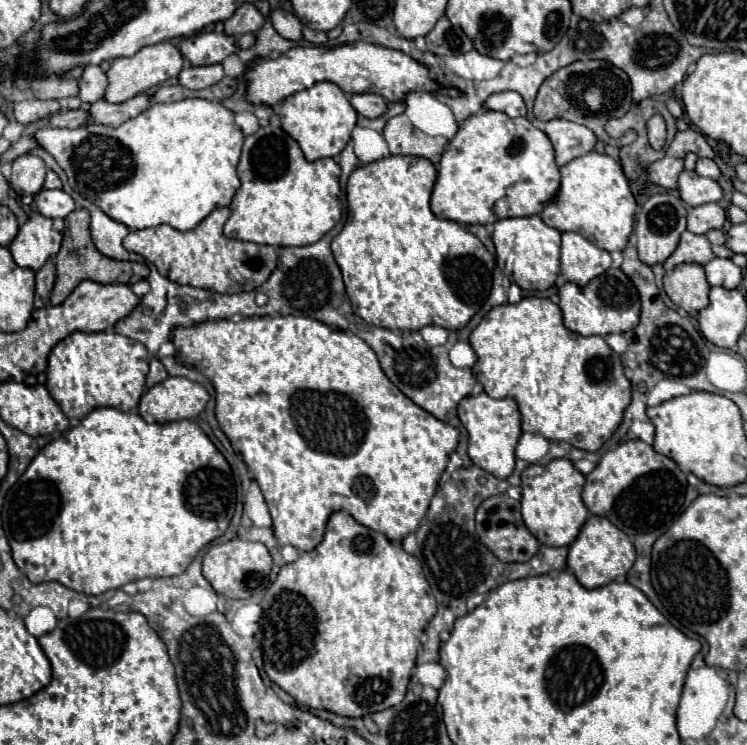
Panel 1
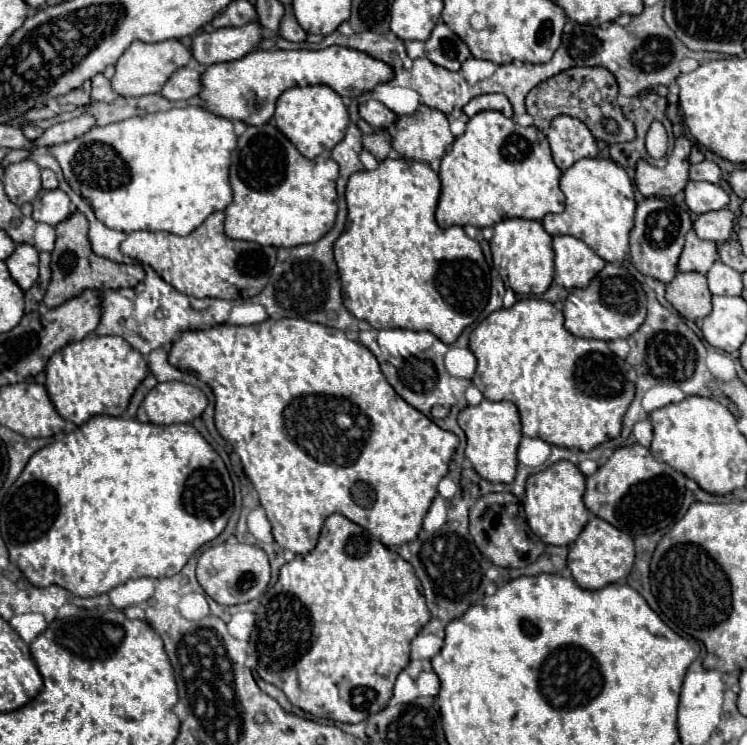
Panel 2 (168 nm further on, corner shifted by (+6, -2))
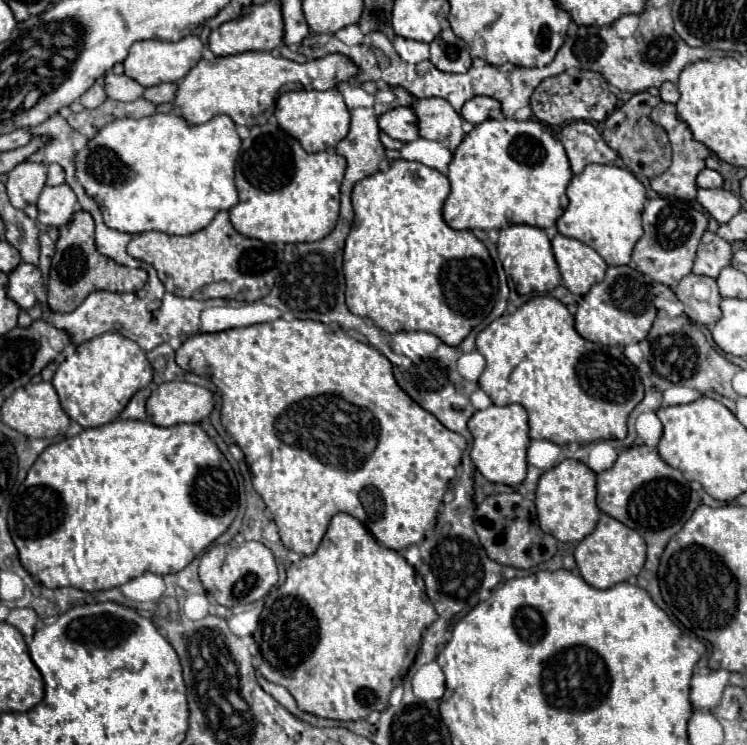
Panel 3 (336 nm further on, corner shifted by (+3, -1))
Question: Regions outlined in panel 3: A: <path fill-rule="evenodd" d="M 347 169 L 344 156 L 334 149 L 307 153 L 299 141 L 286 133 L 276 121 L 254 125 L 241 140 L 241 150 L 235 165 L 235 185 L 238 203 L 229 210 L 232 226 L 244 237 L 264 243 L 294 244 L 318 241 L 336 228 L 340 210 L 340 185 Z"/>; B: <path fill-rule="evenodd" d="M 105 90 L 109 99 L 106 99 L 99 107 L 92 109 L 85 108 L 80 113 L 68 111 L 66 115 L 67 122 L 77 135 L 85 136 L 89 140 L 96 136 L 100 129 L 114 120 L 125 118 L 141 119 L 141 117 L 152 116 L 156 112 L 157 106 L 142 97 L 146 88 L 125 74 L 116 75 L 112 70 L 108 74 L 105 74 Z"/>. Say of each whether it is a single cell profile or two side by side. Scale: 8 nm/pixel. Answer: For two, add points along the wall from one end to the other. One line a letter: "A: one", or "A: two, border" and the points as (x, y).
A: one
B: two, border (141, 97), (131, 101), (109, 98)

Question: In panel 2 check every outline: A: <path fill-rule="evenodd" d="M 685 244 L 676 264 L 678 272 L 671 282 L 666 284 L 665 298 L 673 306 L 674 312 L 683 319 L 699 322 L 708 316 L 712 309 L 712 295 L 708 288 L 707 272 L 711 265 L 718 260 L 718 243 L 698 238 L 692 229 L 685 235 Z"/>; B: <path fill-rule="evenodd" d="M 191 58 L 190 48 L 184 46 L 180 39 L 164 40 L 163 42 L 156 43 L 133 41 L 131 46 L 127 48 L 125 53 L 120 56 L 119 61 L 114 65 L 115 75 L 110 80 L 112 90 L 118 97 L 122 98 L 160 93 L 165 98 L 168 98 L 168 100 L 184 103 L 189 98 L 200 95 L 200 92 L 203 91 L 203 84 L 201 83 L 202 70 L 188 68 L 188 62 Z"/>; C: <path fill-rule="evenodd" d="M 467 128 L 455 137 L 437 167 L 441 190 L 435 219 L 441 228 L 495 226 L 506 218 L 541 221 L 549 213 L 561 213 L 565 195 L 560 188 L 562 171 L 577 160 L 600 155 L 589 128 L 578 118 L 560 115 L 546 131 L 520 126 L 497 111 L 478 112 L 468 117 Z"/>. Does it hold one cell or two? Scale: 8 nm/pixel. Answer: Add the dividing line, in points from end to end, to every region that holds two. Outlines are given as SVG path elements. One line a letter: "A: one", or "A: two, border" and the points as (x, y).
A: two, border (678, 271), (687, 272), (694, 270), (705, 275)
B: two, border (187, 66), (184, 65), (177, 69), (167, 79), (160, 92)
C: two, border (545, 132), (552, 161), (561, 171)

